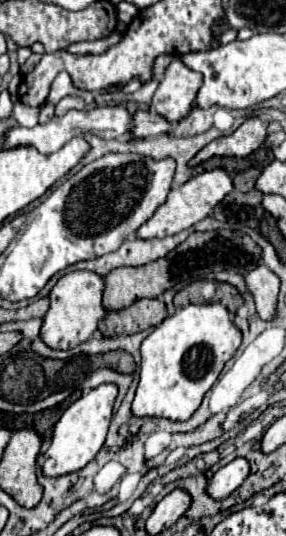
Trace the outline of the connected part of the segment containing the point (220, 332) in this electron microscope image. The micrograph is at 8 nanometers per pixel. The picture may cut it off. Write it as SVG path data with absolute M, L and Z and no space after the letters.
M202 303L186 305L166 317L142 341L140 383L132 401L136 417L166 417L188 421L200 407L204 393L218 379L224 363L238 351L242 343L240 329L232 323L224 305Z

